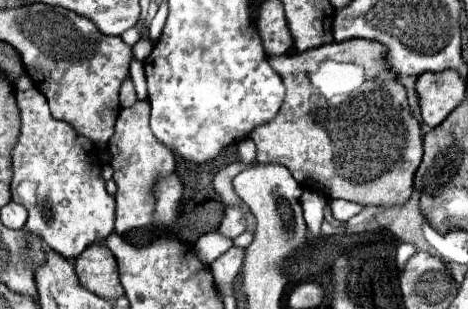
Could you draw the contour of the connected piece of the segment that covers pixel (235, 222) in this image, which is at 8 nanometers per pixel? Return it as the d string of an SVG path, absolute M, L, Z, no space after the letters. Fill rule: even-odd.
M226 207L226 215L222 219L222 227L220 227L220 233L228 239L234 239L238 237L242 231L246 231L246 221L244 221L244 215L238 207Z

